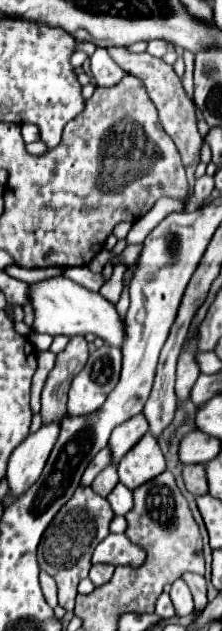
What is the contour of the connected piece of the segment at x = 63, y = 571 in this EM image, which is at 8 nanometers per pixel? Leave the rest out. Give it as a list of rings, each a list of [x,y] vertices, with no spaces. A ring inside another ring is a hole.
[[[79,487],[73,497],[61,507],[51,525],[45,531],[45,537],[39,543],[39,567],[47,571],[59,587],[59,605],[67,611],[73,611],[77,597],[77,583],[87,577],[91,569],[93,549],[109,535],[109,523],[113,519],[113,511],[101,495],[97,495],[91,487]]]

